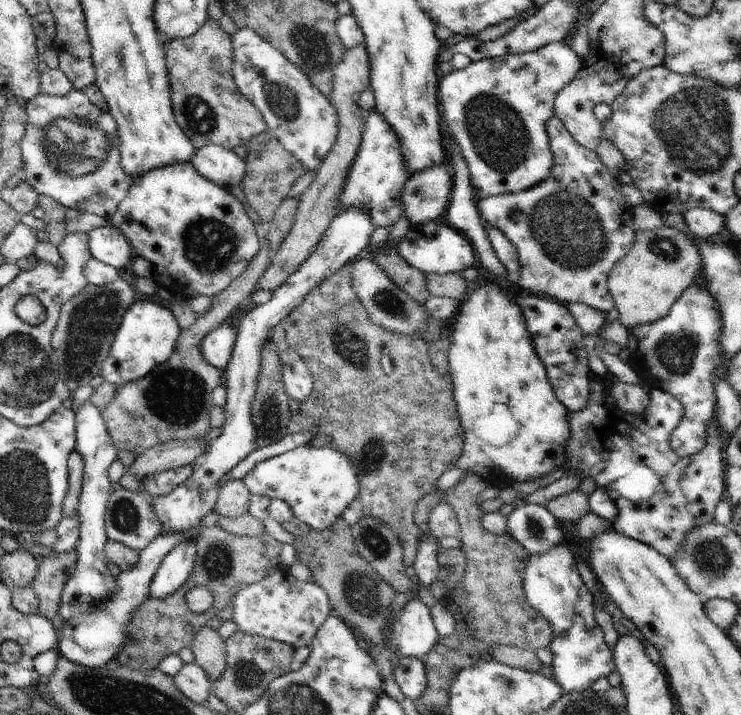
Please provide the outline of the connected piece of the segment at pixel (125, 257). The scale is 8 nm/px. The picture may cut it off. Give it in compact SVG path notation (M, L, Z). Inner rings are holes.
M111 225L89 233L89 250L92 257L114 266L118 271L135 258L130 240Z

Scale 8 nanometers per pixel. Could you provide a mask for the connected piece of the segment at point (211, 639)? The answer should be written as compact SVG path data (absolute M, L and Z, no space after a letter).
M204 626L191 643L195 663L200 666L212 682L216 682L226 670L225 640L218 631Z

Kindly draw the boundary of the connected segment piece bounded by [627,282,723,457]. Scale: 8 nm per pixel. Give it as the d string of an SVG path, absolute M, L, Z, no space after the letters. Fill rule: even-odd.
M702 282L702 284L692 284L684 290L665 318L627 330L631 352L628 363L641 378L642 383L647 384L650 391L657 389L669 393L684 406L684 417L673 431L669 443L671 450L680 457L693 456L701 452L707 444L707 429L709 423L715 419L714 406L717 405L715 396L717 369L723 360L720 344L722 326L721 311L713 295L707 290L707 282Z

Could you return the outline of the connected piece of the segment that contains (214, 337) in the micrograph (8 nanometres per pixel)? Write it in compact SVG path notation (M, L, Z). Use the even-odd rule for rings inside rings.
M224 323L214 328L208 336L202 340L201 348L208 364L219 370L225 370L231 360L231 355L238 336L238 329Z

